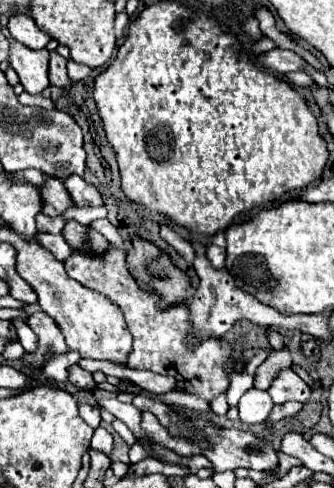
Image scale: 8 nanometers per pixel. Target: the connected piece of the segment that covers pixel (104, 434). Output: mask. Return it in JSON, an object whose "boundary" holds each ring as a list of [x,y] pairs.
{"boundary":[[[104,427],[96,429],[96,433],[92,437],[92,449],[100,449],[104,453],[112,451],[112,435]]]}

